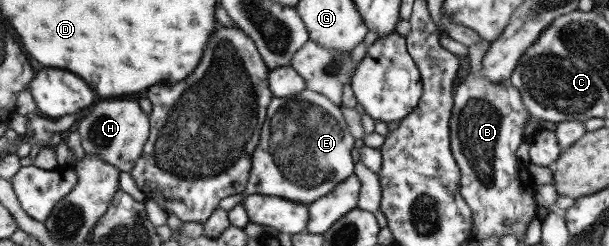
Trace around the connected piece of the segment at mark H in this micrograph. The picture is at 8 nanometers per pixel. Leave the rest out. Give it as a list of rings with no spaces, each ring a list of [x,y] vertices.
[[[106,98],[85,111],[83,117],[77,126],[83,152],[98,156],[102,162],[120,171],[132,169],[149,135],[147,115],[140,110],[137,101]]]

